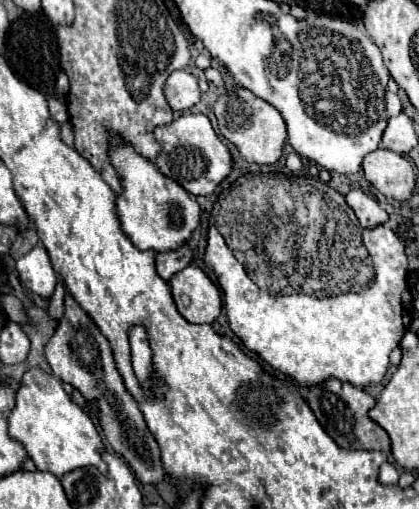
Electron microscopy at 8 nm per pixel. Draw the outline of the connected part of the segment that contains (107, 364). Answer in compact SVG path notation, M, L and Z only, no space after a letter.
M71 293L65 295L65 315L61 317L55 335L45 347L45 357L55 377L71 383L75 389L79 389L85 395L85 399L99 403L99 411L101 411L99 425L103 427L105 437L113 447L113 451L129 463L137 479L141 483L159 483L165 475L159 455L159 445L151 435L151 431L147 429L147 423L143 419L137 401L123 385L123 379L115 367L111 343L99 331L95 321L81 309L81 305L73 299Z

